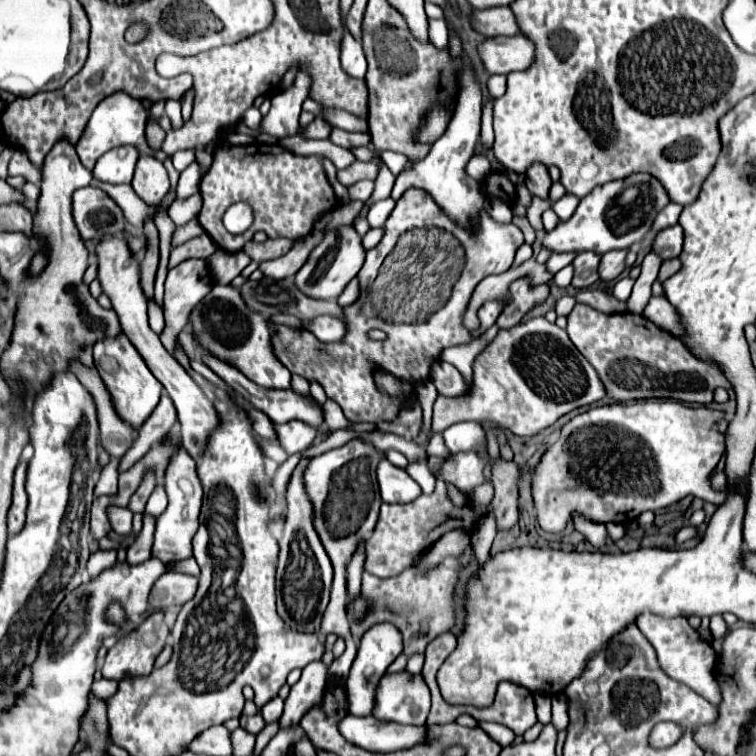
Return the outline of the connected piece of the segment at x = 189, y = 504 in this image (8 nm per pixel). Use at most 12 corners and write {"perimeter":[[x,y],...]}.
{"perimeter":[[182,448],[166,466],[168,508],[156,520],[152,556],[192,558],[202,486]]}

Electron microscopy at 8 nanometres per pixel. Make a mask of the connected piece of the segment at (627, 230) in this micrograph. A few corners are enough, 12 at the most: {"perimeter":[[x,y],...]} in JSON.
{"perimeter":[[650,174],[596,186],[542,240],[550,252],[630,248],[670,202]]}

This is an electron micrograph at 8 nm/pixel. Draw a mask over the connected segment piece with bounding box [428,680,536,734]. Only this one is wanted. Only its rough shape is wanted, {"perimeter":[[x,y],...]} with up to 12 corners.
{"perimeter":[[500,682],[492,706],[450,704],[428,724],[454,722],[462,712],[524,734],[536,724],[534,696],[524,686]]}

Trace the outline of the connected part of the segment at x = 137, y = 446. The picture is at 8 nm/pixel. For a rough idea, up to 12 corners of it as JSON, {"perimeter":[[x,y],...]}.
{"perimeter":[[164,392],[140,426],[138,438],[120,460],[118,472],[134,462],[170,430],[176,410]]}

